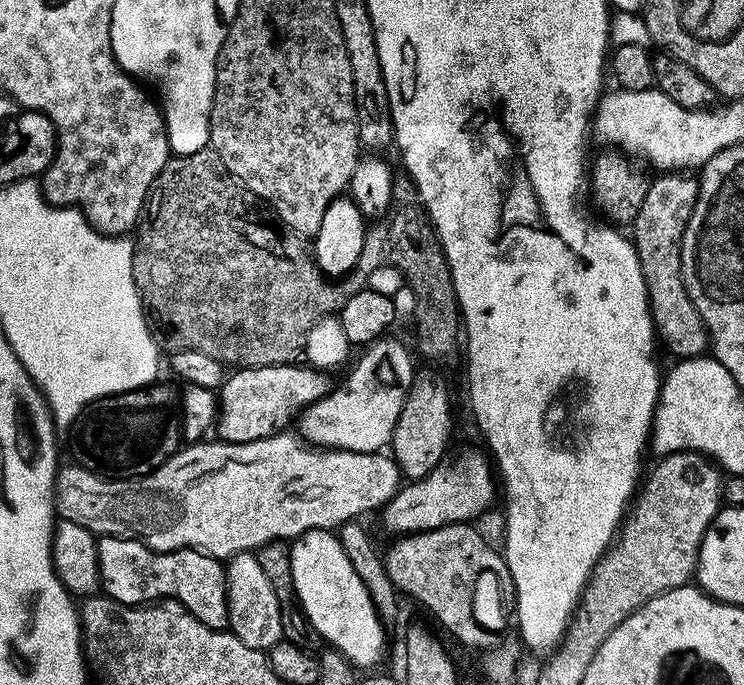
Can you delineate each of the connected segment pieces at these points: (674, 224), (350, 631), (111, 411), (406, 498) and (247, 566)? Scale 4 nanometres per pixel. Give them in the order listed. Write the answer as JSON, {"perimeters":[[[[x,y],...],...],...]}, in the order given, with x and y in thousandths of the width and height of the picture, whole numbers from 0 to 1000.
{"perimeters":[[[[894,251],[883,255],[872,267],[871,282],[863,293],[863,307],[858,307],[858,318],[847,330],[847,345],[855,359],[858,382],[863,388],[863,400],[871,425],[871,445],[876,454],[876,474],[888,504],[892,502],[914,526],[927,526],[933,520],[948,518],[953,512],[952,483],[933,453],[933,441],[927,441],[927,429],[922,429],[922,418],[917,406],[917,342],[922,336],[922,324],[927,324],[927,312],[933,307],[933,295],[938,289],[941,264],[934,255],[913,251]]],[[[423,771],[399,782],[390,799],[392,863],[401,882],[403,876],[407,904],[437,934],[437,942],[457,952],[474,975],[503,974],[516,958],[517,912],[505,895],[492,855],[487,855],[487,844],[481,844],[481,832],[470,826],[456,781],[446,774]]],[[[228,575],[228,599],[218,601],[212,593],[202,593],[204,610],[196,604],[169,604],[167,593],[151,593],[151,578],[126,584],[98,616],[91,636],[91,654],[106,682],[141,698],[195,695],[218,680],[227,666],[243,653],[245,606],[239,575]]],[[[649,658],[634,660],[630,666],[618,666],[609,677],[594,674],[578,692],[573,692],[565,701],[555,701],[544,705],[524,727],[524,733],[509,743],[511,765],[523,777],[523,784],[536,785],[550,782],[554,777],[571,777],[593,771],[601,765],[621,765],[625,762],[638,761],[638,753],[645,753],[661,736],[661,728],[669,724],[669,701],[664,693],[663,679],[657,667]]],[[[343,804],[321,806],[304,823],[306,844],[306,917],[331,943],[359,953],[383,927],[384,914],[376,895],[379,883],[374,867],[368,867],[368,855],[363,855],[363,844],[347,826]]]]}

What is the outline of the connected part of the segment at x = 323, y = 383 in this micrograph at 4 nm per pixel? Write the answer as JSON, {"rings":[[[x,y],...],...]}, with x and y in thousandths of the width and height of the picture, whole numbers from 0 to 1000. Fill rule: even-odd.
{"rings":[[[388,528],[351,537],[317,537],[313,545],[313,549],[310,545],[293,568],[293,606],[288,631],[296,635],[292,638],[302,648],[329,648],[380,632],[386,626],[382,623],[391,612],[394,615],[423,584],[441,577],[449,565],[440,542],[426,540],[409,528]]]}

